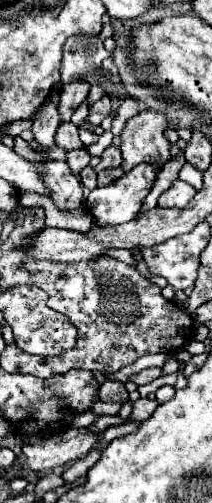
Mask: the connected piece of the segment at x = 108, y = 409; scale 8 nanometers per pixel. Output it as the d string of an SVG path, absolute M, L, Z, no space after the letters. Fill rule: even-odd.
M97 401L91 407L91 413L95 413L95 415L117 415L119 413L119 403L103 403L103 401Z

